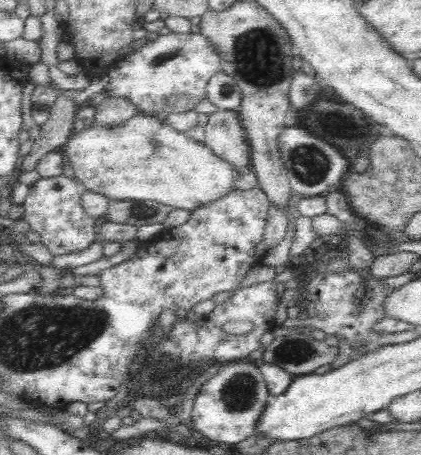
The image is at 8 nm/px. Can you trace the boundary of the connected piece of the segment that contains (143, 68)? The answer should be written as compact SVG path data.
M200 33L158 35L107 69L107 96L129 100L139 113L183 113L195 110L206 97L209 80L221 70L219 56Z

